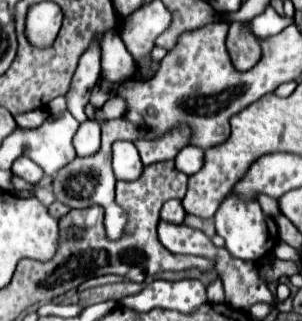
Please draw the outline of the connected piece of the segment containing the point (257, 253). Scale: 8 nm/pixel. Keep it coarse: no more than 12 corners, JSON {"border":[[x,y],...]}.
{"border":[[228,195],[214,215],[226,249],[260,261],[278,243],[256,199]]}

